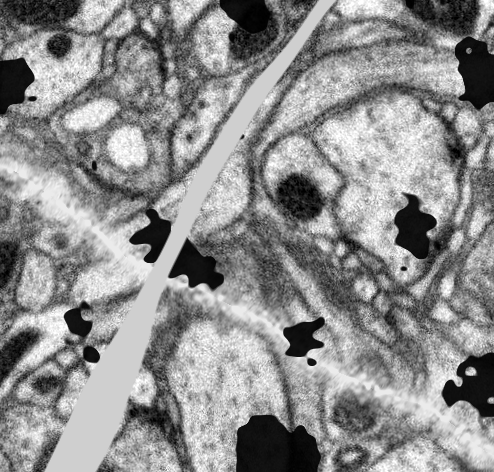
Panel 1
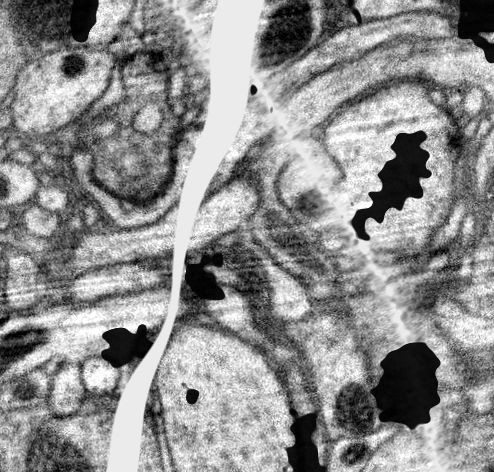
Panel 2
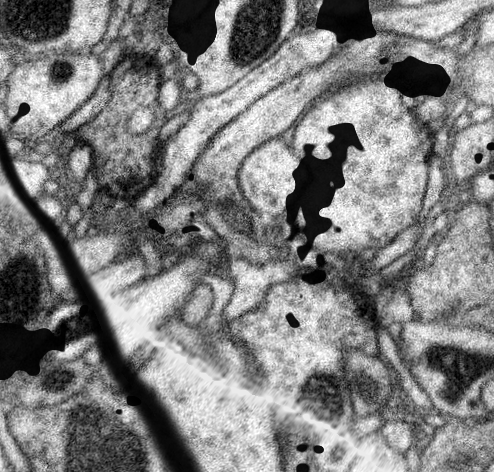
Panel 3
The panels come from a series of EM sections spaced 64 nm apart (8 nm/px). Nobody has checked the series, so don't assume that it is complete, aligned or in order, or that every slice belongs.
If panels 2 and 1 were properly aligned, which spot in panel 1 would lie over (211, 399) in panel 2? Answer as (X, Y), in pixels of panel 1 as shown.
(227, 406)

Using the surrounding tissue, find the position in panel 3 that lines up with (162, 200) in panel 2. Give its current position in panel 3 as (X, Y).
(147, 200)

